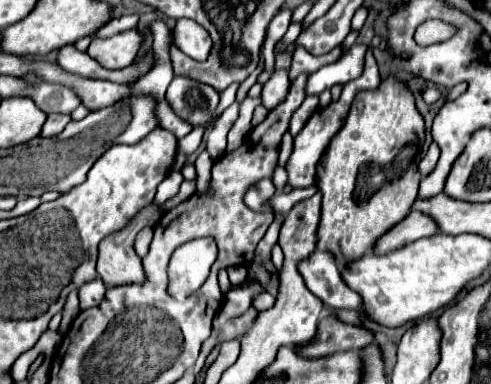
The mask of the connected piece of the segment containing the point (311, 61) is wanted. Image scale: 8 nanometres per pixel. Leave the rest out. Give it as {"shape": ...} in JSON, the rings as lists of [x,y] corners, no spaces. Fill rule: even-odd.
{"shape":[[[338,45],[336,49],[332,49],[326,55],[314,57],[310,55],[306,49],[296,49],[294,51],[294,59],[292,59],[292,69],[290,69],[290,79],[296,79],[300,73],[308,73],[308,71],[318,71],[320,67],[336,61],[342,53],[342,45]]]}

